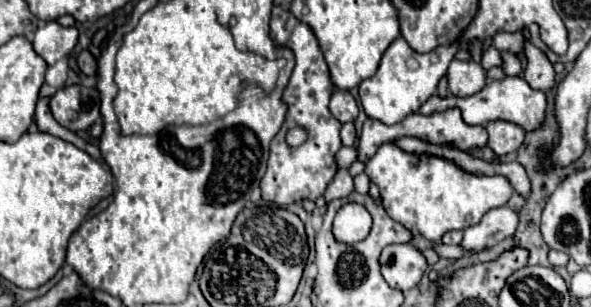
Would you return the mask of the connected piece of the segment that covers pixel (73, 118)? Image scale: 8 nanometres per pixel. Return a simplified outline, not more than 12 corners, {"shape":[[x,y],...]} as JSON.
{"shape":[[60,87],[48,101],[54,119],[86,131],[100,119],[94,87]]}

